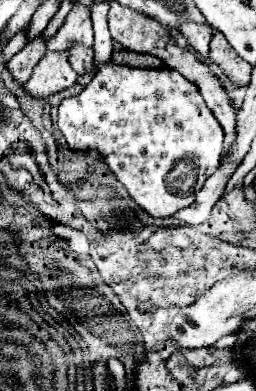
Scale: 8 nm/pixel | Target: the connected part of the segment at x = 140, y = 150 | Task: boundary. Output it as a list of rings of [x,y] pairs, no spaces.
[[[106,62],[98,68],[94,80],[74,98],[66,98],[62,100],[60,108],[58,108],[58,128],[64,134],[68,148],[74,152],[88,152],[88,150],[96,150],[102,160],[108,164],[108,170],[112,172],[112,176],[116,176],[118,182],[124,184],[124,188],[128,190],[130,198],[150,216],[154,218],[166,218],[176,214],[178,210],[190,206],[196,200],[196,192],[204,186],[206,178],[212,176],[212,172],[216,172],[218,164],[220,164],[220,154],[222,154],[222,140],[224,140],[224,132],[218,124],[218,120],[214,118],[212,110],[204,104],[204,98],[200,94],[200,90],[196,88],[196,84],[192,84],[190,80],[186,80],[180,72],[170,70],[170,68],[132,68],[132,66],[124,66],[124,64],[112,64]]]

